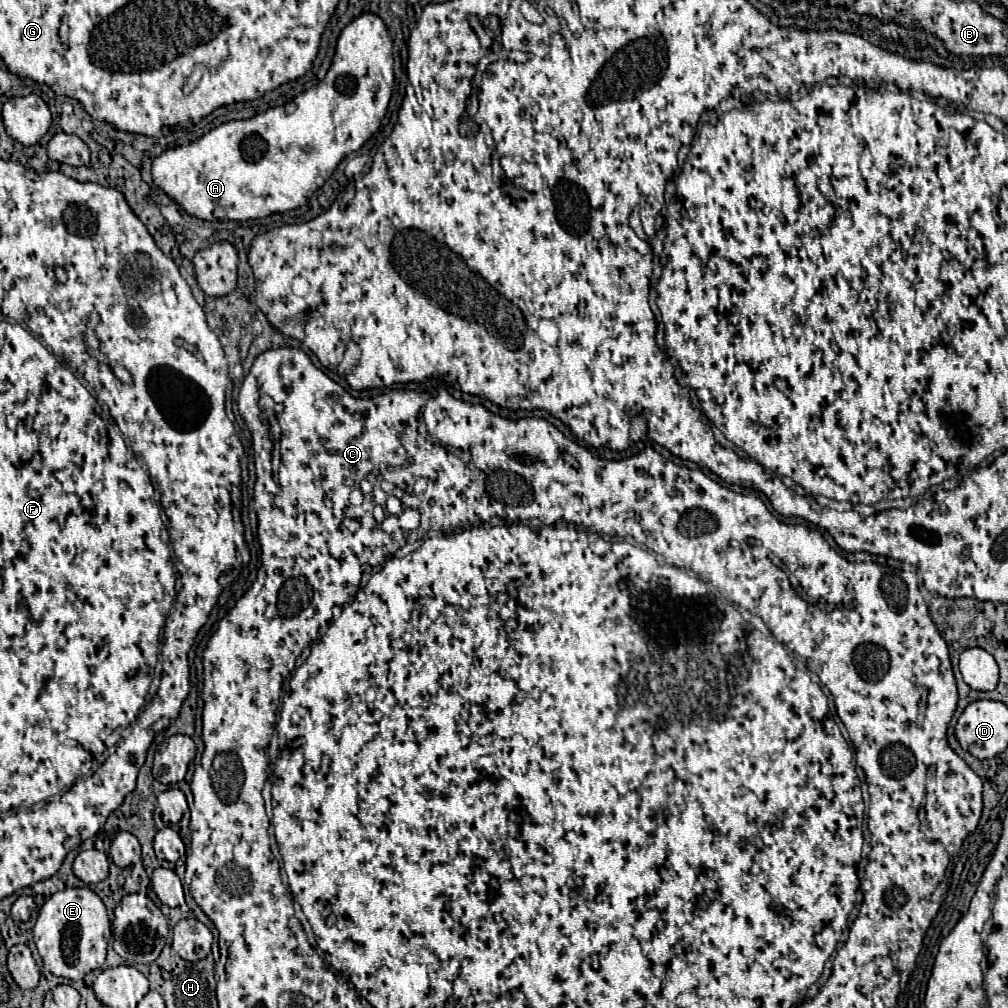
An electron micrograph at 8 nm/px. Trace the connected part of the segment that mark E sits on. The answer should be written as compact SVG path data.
M70 887L54 893L38 911L34 925L34 943L50 973L78 981L88 971L98 969L106 959L106 947L112 939L110 919L102 899L88 887Z

